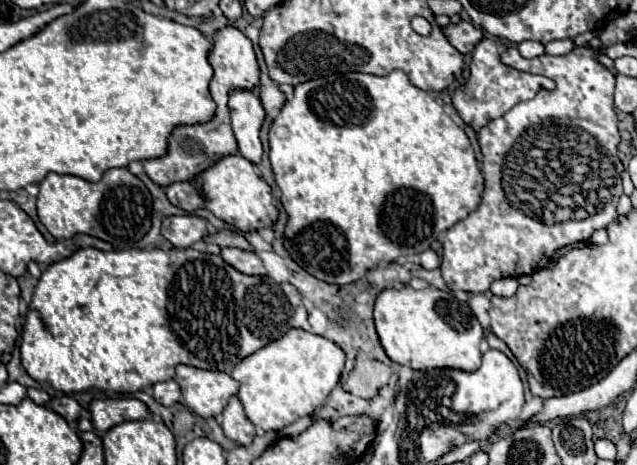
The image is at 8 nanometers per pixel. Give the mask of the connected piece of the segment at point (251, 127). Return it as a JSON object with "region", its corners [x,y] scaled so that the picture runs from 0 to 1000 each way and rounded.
{"region":[[[364,196],[358,226],[377,333],[405,355],[411,338],[408,273],[414,260],[414,230],[396,196]]]}

